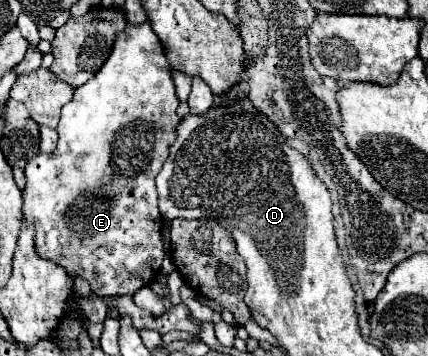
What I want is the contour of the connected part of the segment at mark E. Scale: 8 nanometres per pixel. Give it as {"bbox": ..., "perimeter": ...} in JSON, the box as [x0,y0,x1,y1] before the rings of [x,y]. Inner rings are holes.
{"bbox":[22,23,180,297],"perimeter":[[[128,23],[124,31],[116,35],[112,55],[106,59],[106,63],[100,67],[100,71],[86,81],[82,87],[74,89],[72,101],[62,107],[62,117],[58,123],[58,149],[50,155],[40,153],[38,157],[30,159],[30,163],[24,169],[26,177],[26,187],[22,189],[22,225],[34,229],[34,249],[42,259],[48,259],[56,265],[62,265],[70,277],[80,277],[86,279],[92,287],[92,291],[98,297],[110,297],[110,295],[126,295],[126,293],[136,293],[144,285],[150,285],[154,277],[158,277],[162,259],[164,259],[164,245],[162,245],[162,215],[158,211],[158,193],[156,193],[156,175],[160,173],[164,161],[170,155],[170,145],[176,141],[176,127],[180,123],[180,117],[176,115],[178,107],[178,97],[176,97],[176,85],[172,79],[172,67],[166,59],[166,51],[158,35],[152,31],[150,23],[142,25],[132,25]]]}

